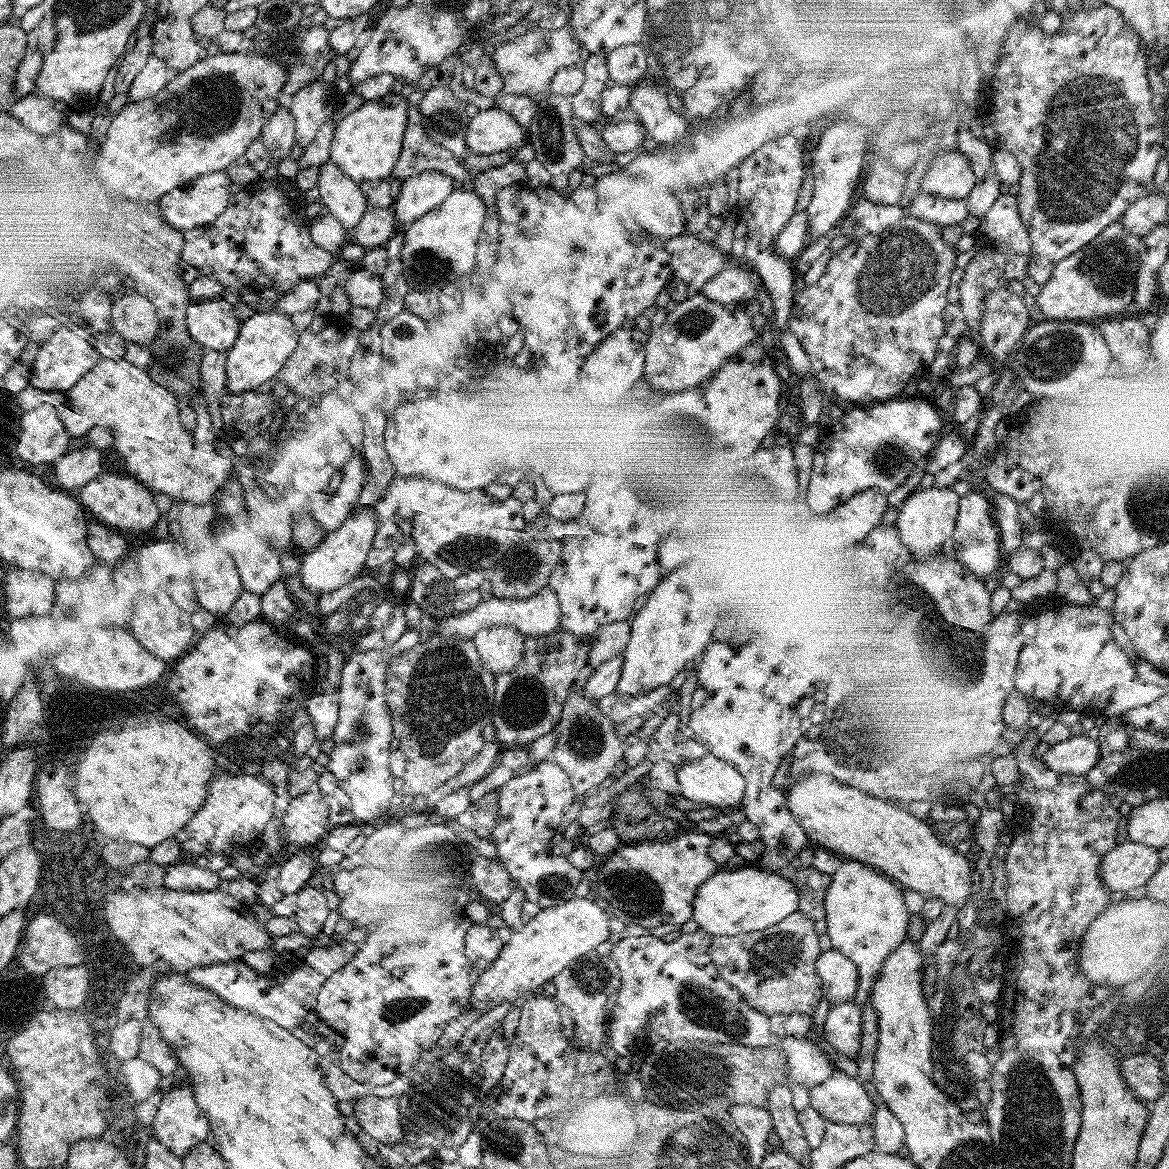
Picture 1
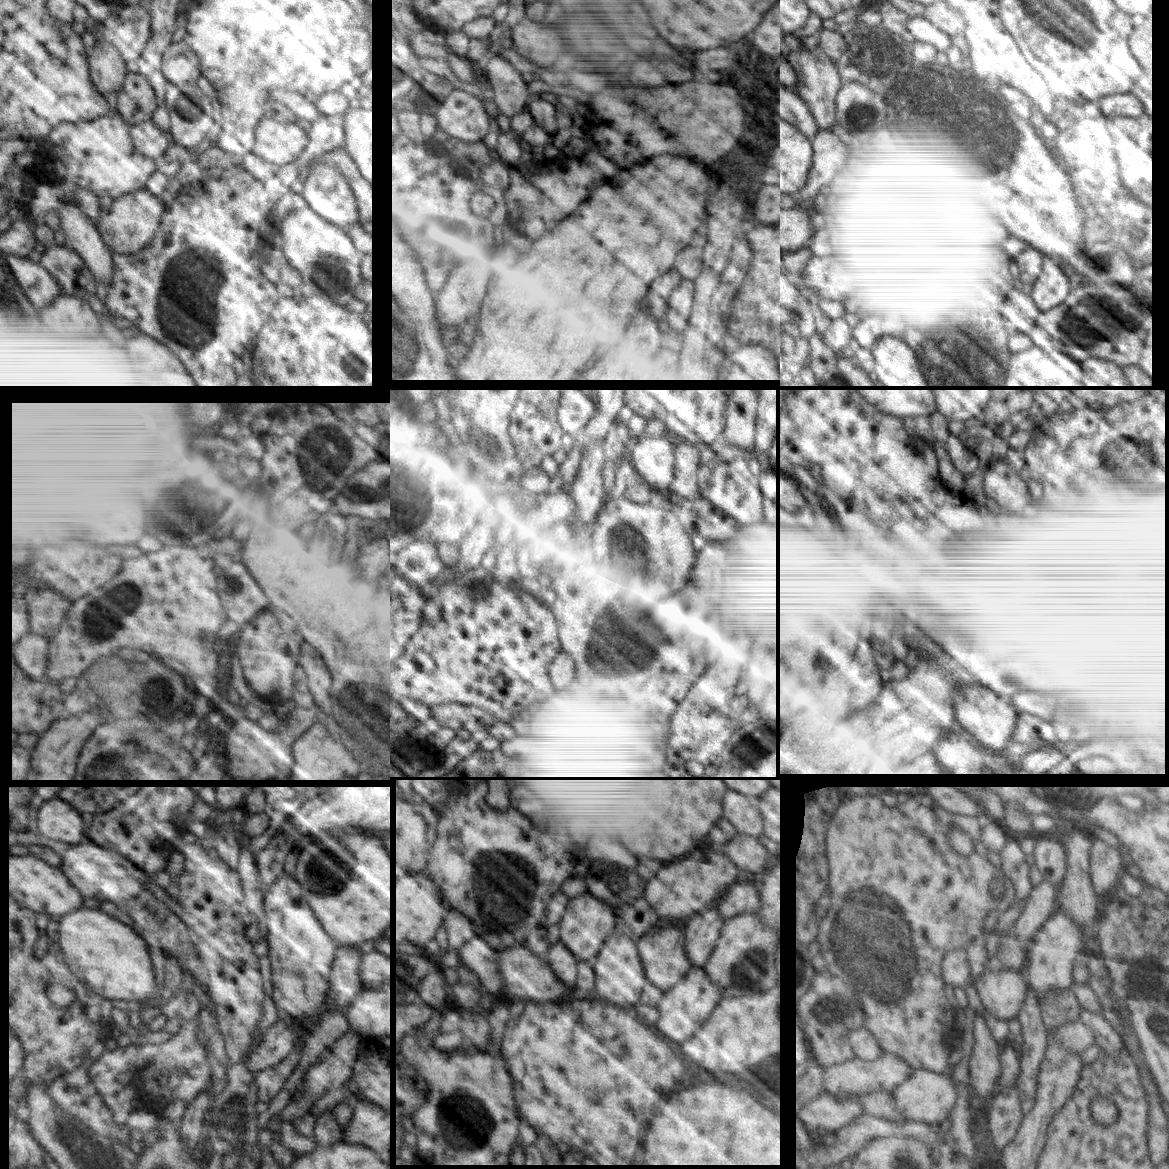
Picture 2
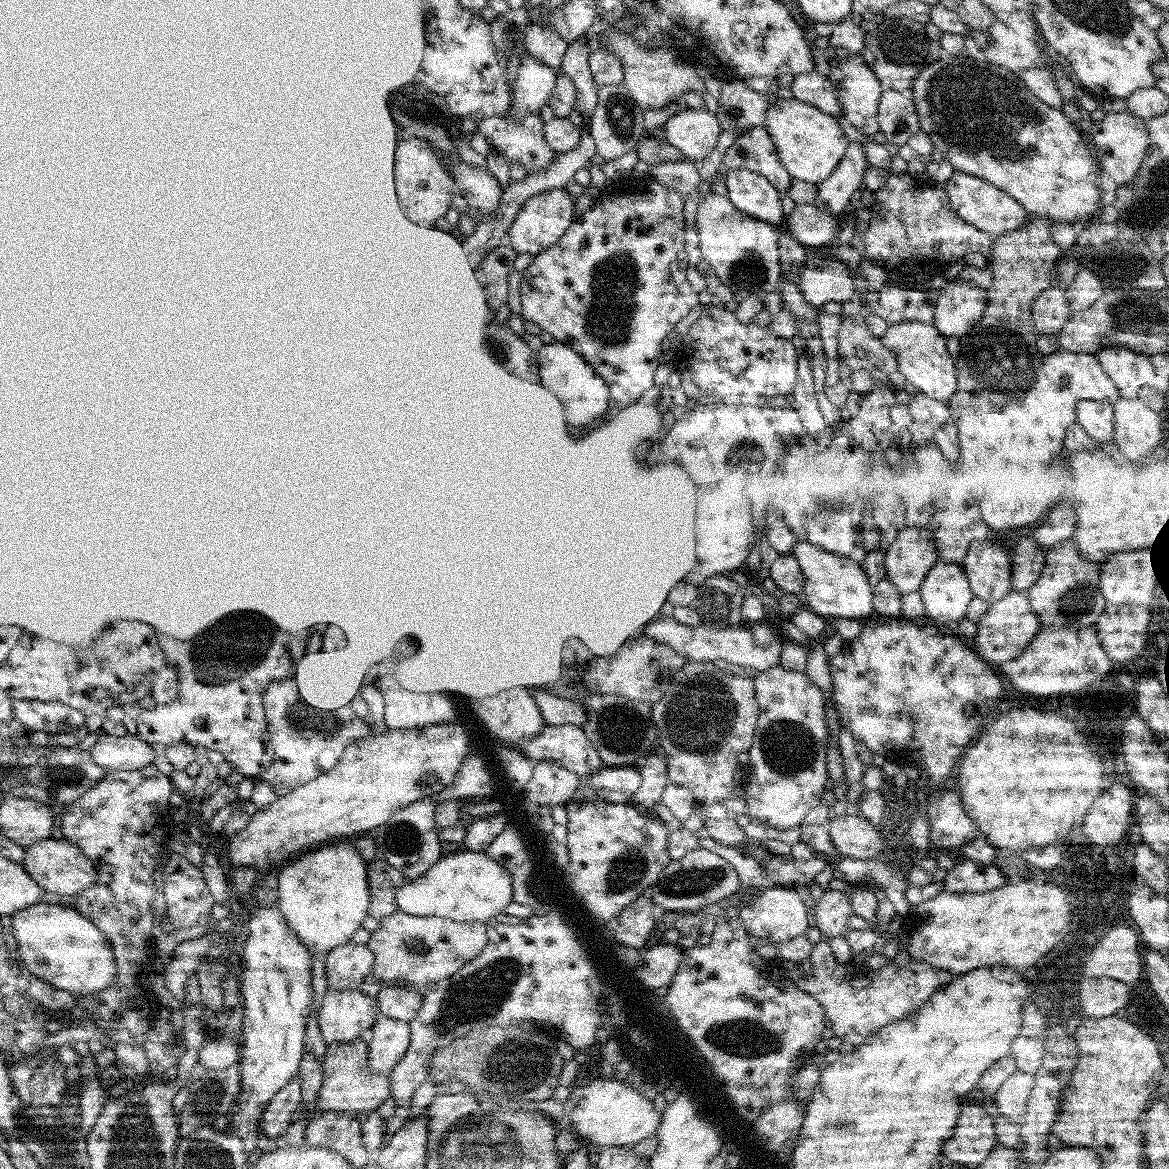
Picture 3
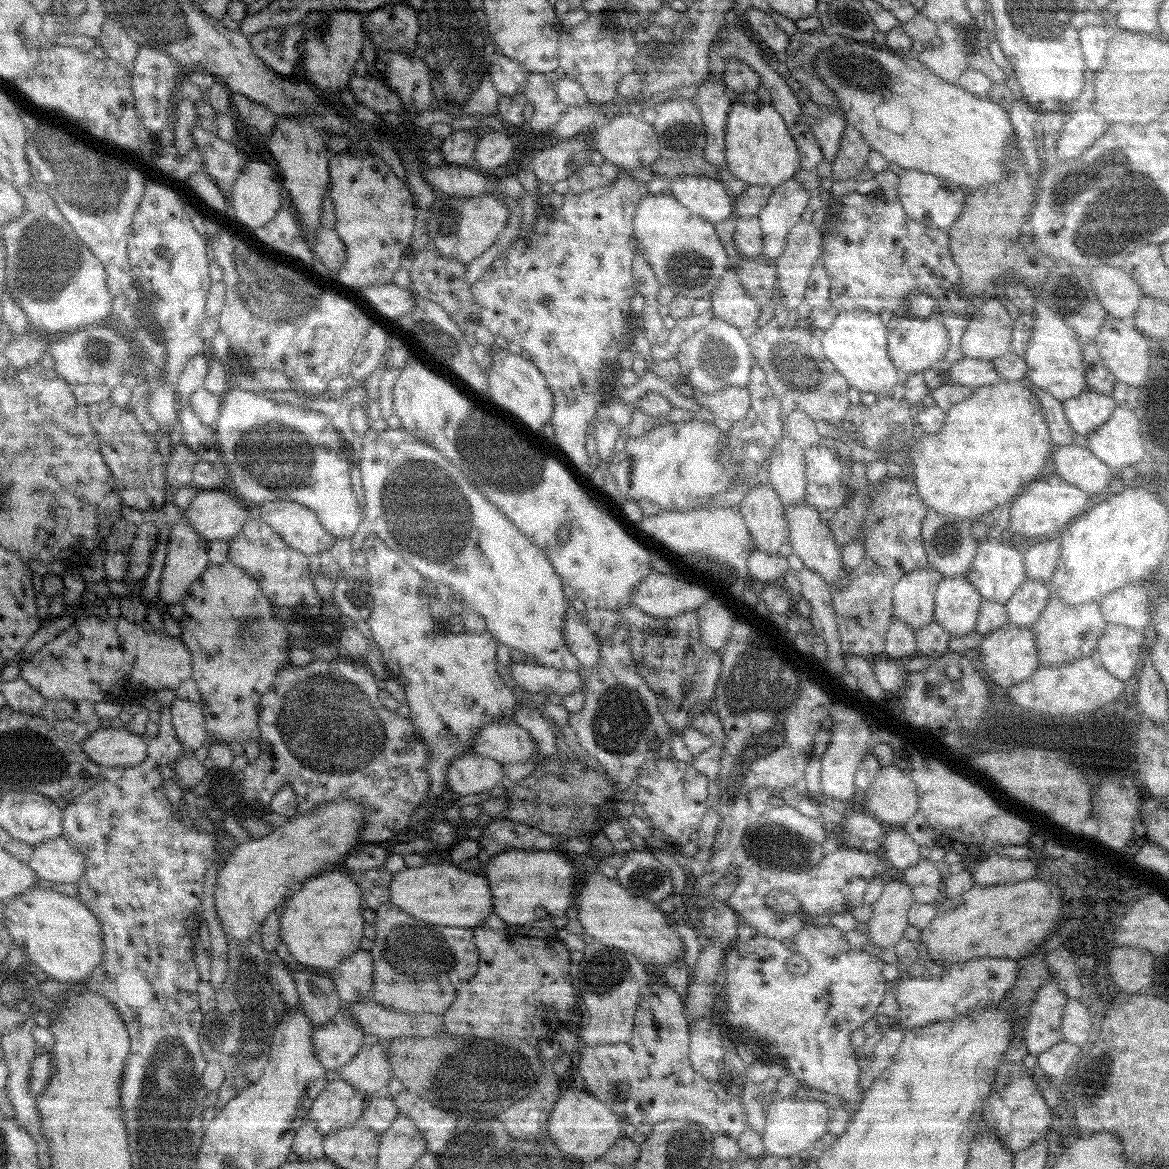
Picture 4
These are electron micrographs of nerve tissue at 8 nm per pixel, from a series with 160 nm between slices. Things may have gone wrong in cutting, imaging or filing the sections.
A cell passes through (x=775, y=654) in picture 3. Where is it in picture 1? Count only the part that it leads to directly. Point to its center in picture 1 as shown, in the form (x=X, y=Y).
(x=541, y=615)

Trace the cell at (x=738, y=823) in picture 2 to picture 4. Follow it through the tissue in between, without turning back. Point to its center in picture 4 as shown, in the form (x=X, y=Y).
(x=1086, y=411)

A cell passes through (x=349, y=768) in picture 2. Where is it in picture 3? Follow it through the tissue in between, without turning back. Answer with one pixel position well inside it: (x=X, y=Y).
(x=693, y=1130)

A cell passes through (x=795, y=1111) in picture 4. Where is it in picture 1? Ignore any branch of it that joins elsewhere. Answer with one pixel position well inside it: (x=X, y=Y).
(x=379, y=1117)

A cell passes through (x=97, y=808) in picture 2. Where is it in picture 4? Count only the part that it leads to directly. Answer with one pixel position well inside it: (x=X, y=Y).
(x=42, y=753)

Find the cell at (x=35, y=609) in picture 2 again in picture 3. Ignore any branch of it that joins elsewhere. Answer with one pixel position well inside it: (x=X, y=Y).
(x=394, y=1002)

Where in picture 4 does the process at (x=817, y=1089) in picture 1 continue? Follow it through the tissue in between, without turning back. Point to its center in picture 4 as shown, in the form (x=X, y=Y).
(x=338, y=1105)

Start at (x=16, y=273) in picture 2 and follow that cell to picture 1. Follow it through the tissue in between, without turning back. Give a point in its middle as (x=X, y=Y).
(x=792, y=240)

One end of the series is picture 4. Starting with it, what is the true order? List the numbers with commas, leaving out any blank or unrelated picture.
4, 1, 3, 2

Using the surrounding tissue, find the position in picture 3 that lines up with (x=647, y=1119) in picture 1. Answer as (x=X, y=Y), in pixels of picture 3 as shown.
(x=540, y=1107)

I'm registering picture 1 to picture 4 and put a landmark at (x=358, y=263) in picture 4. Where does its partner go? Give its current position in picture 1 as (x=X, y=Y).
(x=786, y=235)

